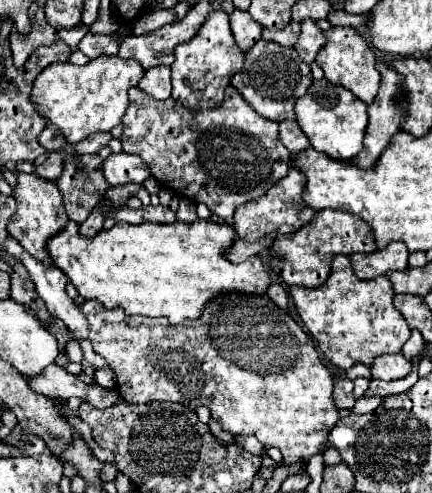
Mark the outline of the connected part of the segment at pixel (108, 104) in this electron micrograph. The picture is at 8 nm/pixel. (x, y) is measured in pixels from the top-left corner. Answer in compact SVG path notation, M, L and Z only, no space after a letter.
M100 55L82 67L72 63L54 63L54 65L48 65L34 79L32 101L38 105L38 111L64 133L68 143L78 143L92 133L112 131L122 121L128 109L128 91L136 87L142 77L144 77L144 67L136 59L120 59L116 55Z

